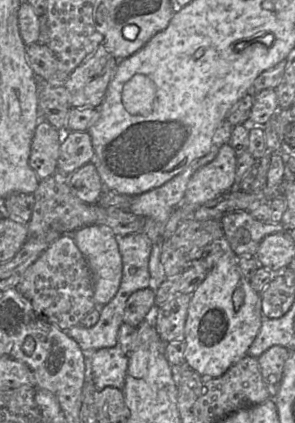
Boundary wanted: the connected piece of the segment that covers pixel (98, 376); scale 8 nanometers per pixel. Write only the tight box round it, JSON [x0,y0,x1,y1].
[91,345,128,391]

